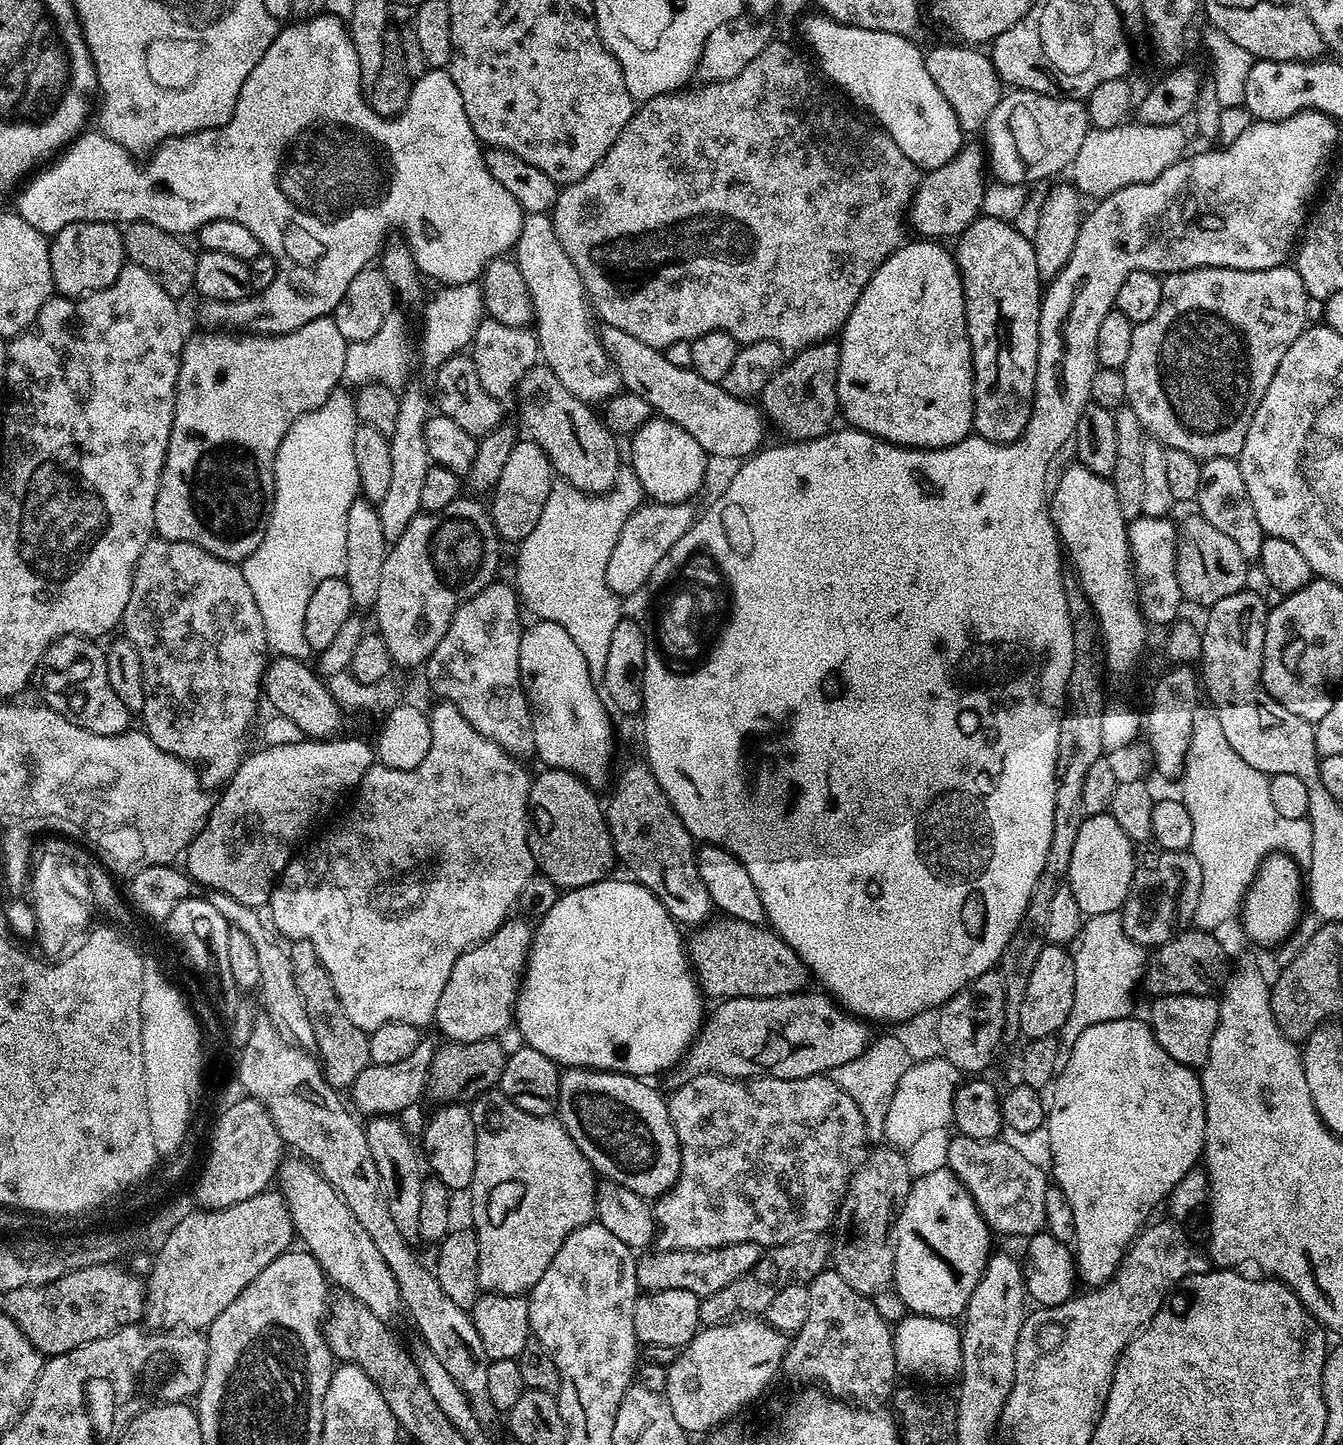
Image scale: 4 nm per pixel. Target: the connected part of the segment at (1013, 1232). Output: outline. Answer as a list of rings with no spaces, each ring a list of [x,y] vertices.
[[[957,1135],[951,1139],[949,1144],[947,1167],[963,1182],[967,1191],[974,1198],[979,1212],[983,1214],[984,1221],[993,1233],[999,1234],[1000,1232],[1006,1236],[1031,1238],[1043,1231],[1046,1226],[1046,1190],[1050,1187],[1050,1178],[1045,1169],[1043,1171],[1022,1151],[1003,1140],[997,1138],[983,1141],[969,1136]]]

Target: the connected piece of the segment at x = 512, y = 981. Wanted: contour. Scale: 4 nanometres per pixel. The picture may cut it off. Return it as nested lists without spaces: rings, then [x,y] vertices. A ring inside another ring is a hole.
[[[509,918],[504,921],[504,925],[495,932],[488,940],[483,940],[481,944],[476,944],[472,948],[468,948],[458,958],[458,962],[454,962],[454,970],[450,970],[450,978],[446,978],[446,986],[442,990],[442,998],[438,998],[438,1010],[436,1011],[435,1027],[440,1027],[440,1032],[452,1042],[478,1042],[479,1040],[490,1040],[499,1037],[502,1030],[510,1027],[514,1020],[516,1010],[516,995],[520,993],[520,981],[524,978],[524,968],[528,964],[528,947],[532,944],[533,925],[527,924],[524,920],[515,920]]]

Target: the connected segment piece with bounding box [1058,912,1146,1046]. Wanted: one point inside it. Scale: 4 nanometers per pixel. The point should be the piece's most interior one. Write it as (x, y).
(1108, 965)

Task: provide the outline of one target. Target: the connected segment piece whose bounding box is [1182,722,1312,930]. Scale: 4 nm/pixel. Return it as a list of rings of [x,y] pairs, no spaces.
[[[1209,722],[1198,732],[1198,748],[1200,744],[1200,780],[1192,784],[1182,793],[1186,810],[1190,810],[1190,818],[1194,818],[1194,834],[1196,839],[1190,849],[1192,856],[1200,860],[1202,866],[1202,894],[1198,894],[1198,910],[1194,920],[1201,929],[1208,930],[1211,924],[1224,924],[1227,920],[1237,919],[1241,911],[1244,895],[1252,887],[1260,864],[1274,852],[1285,851],[1297,864],[1304,866],[1312,859],[1312,823],[1298,818],[1286,818],[1274,810],[1270,798],[1268,776],[1262,770],[1254,770],[1250,762],[1238,758],[1238,750],[1226,742],[1226,734],[1222,734],[1219,724]]]

